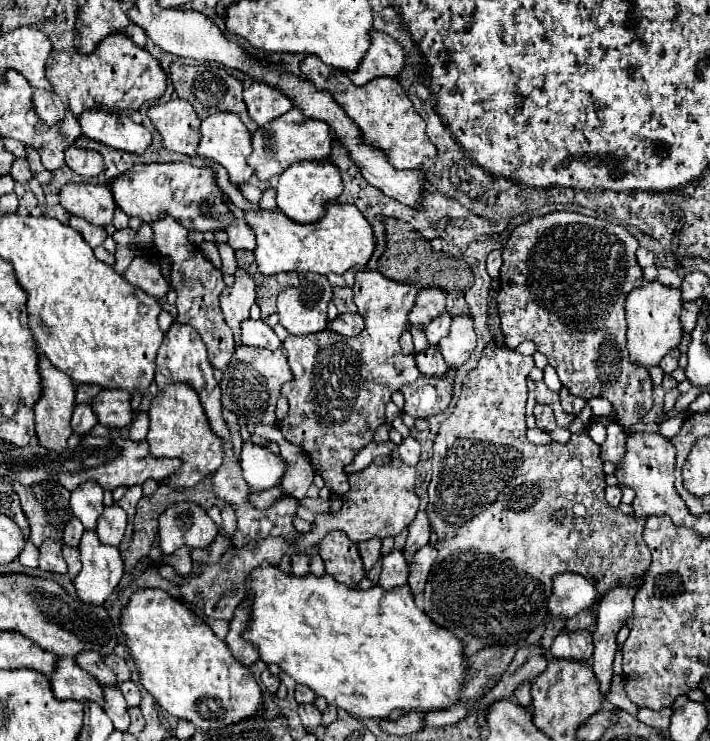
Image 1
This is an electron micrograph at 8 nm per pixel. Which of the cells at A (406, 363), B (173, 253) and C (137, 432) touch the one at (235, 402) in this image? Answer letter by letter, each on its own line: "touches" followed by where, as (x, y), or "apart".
A: touches (289, 367)
B: touches (231, 359)
C: apart

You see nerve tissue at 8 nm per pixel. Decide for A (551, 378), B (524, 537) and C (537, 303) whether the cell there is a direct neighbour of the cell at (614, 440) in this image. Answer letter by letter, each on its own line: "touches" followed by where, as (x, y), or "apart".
A: apart
B: touches (599, 453)
C: touches (621, 426)

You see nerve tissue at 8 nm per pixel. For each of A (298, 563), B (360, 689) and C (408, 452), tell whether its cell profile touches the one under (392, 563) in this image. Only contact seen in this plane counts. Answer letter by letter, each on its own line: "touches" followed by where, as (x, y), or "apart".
A: apart
B: touches (391, 588)
C: apart

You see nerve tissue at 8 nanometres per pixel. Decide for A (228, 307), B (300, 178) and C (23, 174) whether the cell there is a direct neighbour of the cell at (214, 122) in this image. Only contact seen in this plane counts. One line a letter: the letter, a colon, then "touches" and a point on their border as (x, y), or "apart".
A: apart
B: apart
C: apart

